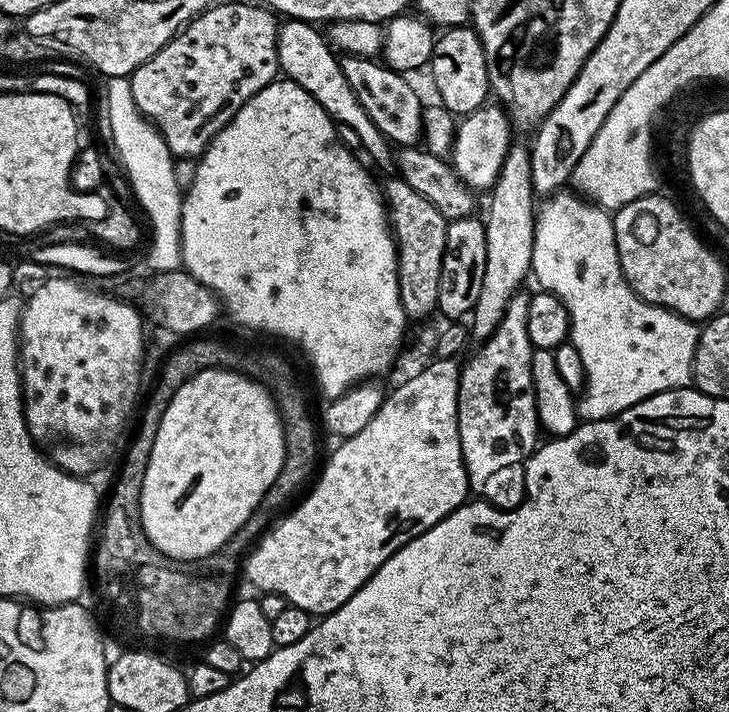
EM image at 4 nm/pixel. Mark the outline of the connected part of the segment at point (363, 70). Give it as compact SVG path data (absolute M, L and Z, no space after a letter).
M345 55L340 61L342 74L350 82L350 90L362 102L362 110L370 114L370 119L378 130L396 146L416 146L421 143L424 134L425 101L420 101L418 93L412 89L407 75L395 72L387 64L376 58Z

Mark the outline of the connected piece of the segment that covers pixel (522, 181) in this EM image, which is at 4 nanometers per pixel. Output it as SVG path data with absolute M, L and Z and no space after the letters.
M513 143L502 162L502 170L495 184L490 189L492 205L488 208L488 216L484 220L486 230L486 278L482 278L482 294L478 294L476 307L470 313L470 336L473 341L483 342L491 338L494 330L502 322L506 314L506 306L521 291L524 279L529 279L532 271L532 255L534 254L534 234L536 233L536 213L538 200L532 190L532 154L527 147Z

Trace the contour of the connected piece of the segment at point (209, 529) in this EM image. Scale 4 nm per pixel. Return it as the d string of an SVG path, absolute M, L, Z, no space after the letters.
M218 367L207 368L194 374L194 378L190 378L190 382L186 382L186 386L182 386L182 390L178 390L174 394L174 398L170 398L170 406L166 406L166 414L162 414L162 422L156 431L154 446L150 450L150 458L142 478L140 521L144 527L146 538L151 542L153 549L159 555L161 552L162 555L169 556L169 558L164 557L169 561L204 560L207 556L208 559L215 557L220 549L228 545L230 538L236 536L236 532L244 525L246 518L250 518L250 514L256 512L257 506L270 490L272 483L278 478L284 465L284 423L280 421L280 409L276 406L273 393L259 379L253 378L243 371L241 371L242 373L236 371L232 368Z

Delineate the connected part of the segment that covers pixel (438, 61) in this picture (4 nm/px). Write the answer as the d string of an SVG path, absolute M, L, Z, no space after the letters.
M471 26L450 28L443 33L432 48L432 84L436 87L439 103L443 104L453 117L463 118L478 108L485 107L489 99L488 67L486 54L476 29Z

